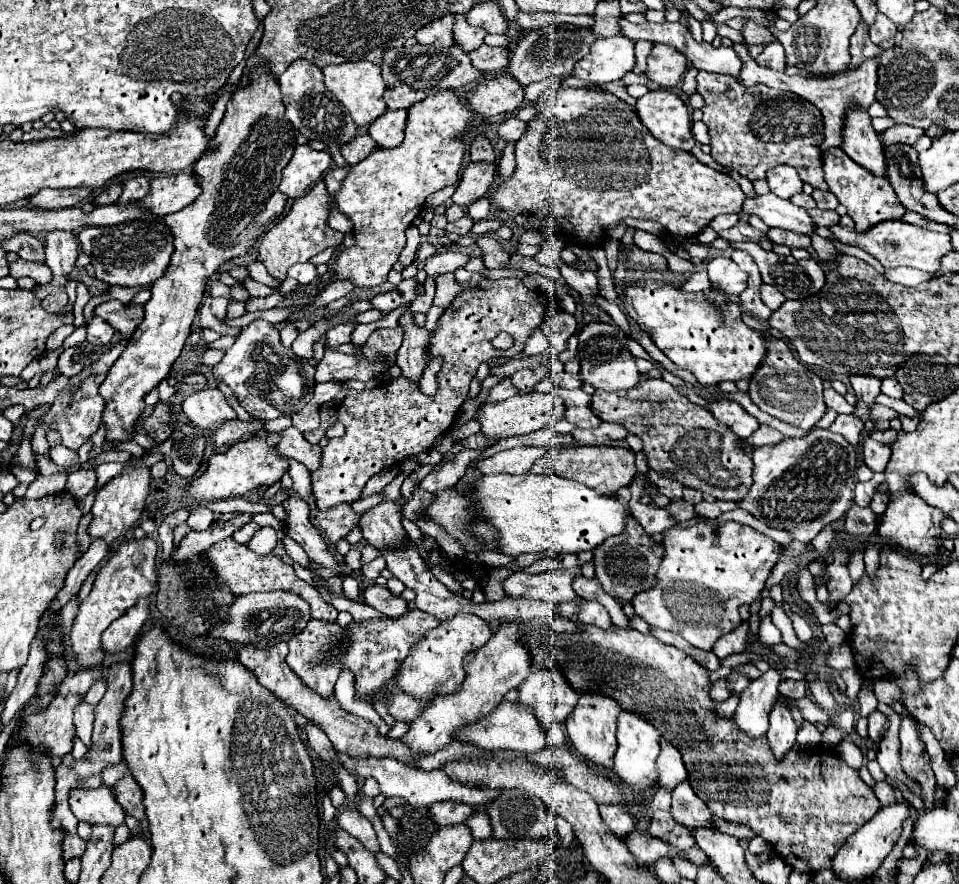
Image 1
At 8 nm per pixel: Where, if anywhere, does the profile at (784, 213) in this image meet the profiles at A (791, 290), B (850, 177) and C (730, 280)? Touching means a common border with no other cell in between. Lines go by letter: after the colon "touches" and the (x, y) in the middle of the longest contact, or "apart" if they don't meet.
A: apart
B: apart
C: apart

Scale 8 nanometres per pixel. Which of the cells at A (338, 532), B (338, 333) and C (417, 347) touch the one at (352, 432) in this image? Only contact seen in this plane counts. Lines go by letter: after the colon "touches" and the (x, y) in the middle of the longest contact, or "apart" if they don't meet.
A: touches (334, 506)
B: apart
C: touches (425, 347)

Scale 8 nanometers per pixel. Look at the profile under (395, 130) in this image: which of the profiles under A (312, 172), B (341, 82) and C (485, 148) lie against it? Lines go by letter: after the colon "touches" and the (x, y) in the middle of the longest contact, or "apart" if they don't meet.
A: apart
B: touches (377, 117)
C: apart

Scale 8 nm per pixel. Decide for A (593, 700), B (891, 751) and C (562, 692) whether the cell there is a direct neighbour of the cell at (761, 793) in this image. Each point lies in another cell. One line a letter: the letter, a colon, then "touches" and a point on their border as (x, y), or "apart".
A: touches (604, 693)
B: apart
C: touches (567, 678)

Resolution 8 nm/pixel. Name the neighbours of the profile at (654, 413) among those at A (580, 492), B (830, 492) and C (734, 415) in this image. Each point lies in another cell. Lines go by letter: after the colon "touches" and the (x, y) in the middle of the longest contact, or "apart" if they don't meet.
A: apart
B: touches (751, 477)
C: touches (725, 426)

